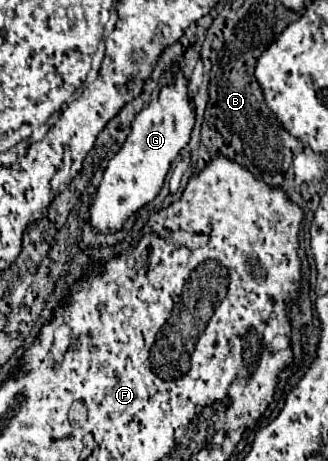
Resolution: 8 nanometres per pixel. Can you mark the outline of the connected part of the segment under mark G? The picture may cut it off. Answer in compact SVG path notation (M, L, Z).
M176 61L174 65L164 69L164 75L160 77L156 91L152 93L150 103L134 117L128 139L110 159L104 171L90 217L90 223L100 233L118 231L136 209L150 203L158 195L172 159L190 141L194 119L196 109L194 101L188 95L188 79L182 75L180 63Z

